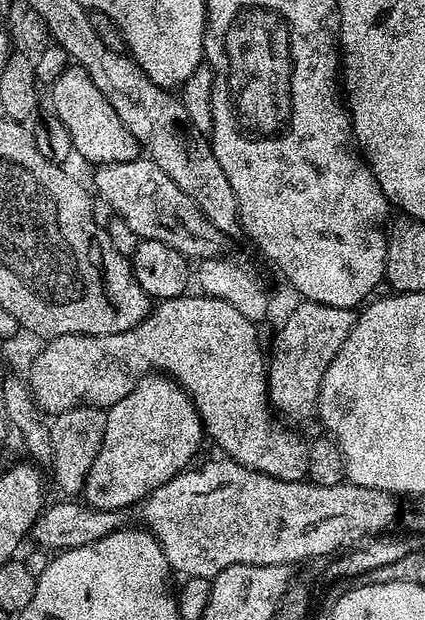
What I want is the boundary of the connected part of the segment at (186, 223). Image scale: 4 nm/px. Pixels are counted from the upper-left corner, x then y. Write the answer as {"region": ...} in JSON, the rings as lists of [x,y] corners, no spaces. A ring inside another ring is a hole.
{"region":[[[147,156],[135,161],[99,164],[93,176],[94,191],[109,204],[116,217],[121,218],[137,235],[145,241],[157,240],[169,248],[179,251],[187,260],[195,262],[207,258],[220,257],[229,245],[229,239],[202,214],[202,210],[187,192],[163,172]]]}

